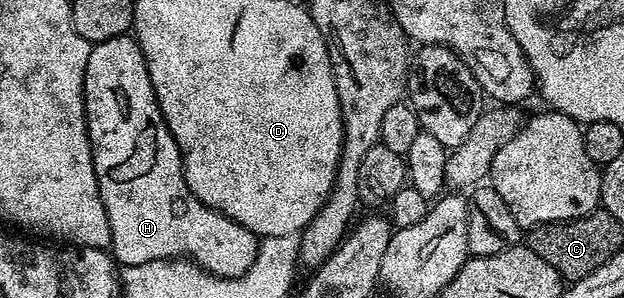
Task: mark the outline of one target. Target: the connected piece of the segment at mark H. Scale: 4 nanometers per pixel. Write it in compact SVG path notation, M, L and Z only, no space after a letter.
M131 34L110 37L110 41L93 46L90 61L86 61L84 116L94 157L94 173L98 177L102 205L110 221L111 250L117 264L133 267L159 259L187 257L209 275L219 275L222 279L238 279L248 272L256 260L258 236L210 209L198 201L194 193L190 193L184 180L180 150L160 112L142 49Z

